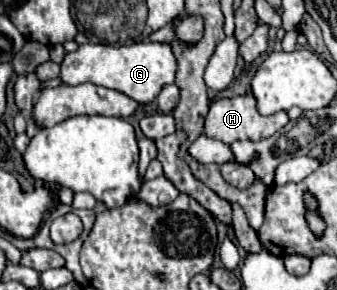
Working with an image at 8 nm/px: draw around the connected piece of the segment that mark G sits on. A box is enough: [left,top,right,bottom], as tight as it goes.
[60,42,178,104]

